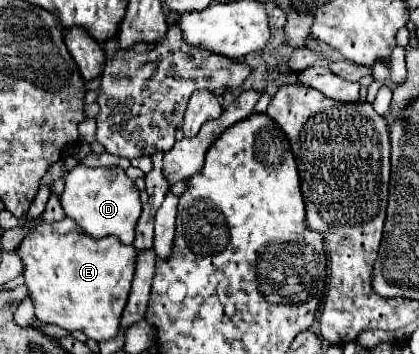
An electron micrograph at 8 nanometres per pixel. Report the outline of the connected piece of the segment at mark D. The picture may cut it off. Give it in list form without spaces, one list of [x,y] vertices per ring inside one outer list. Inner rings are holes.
[[[75,166],[65,172],[65,188],[59,196],[59,202],[65,210],[65,216],[75,220],[75,224],[95,236],[103,238],[107,234],[117,236],[123,244],[131,244],[135,236],[135,224],[141,216],[141,200],[135,182],[125,174],[123,168],[89,168],[89,166]]]

